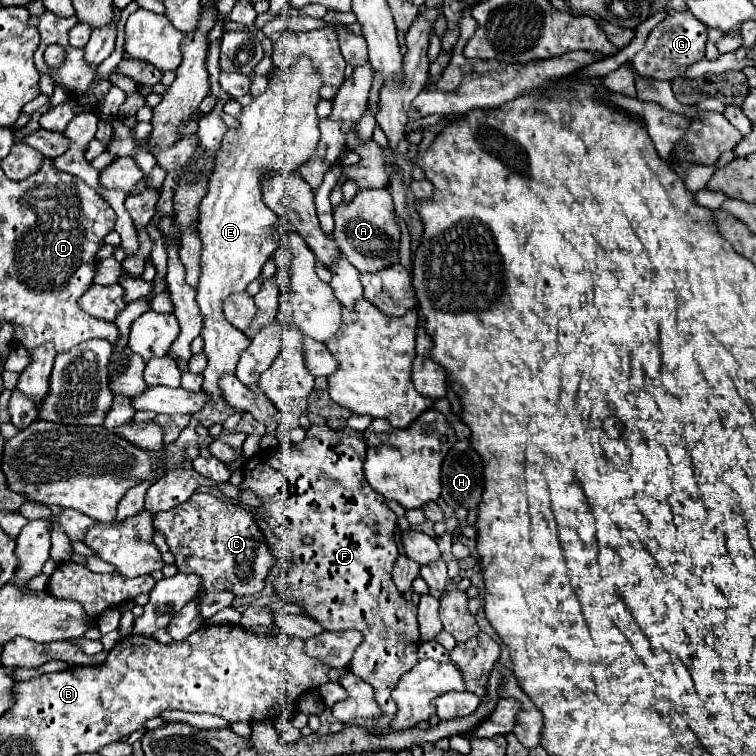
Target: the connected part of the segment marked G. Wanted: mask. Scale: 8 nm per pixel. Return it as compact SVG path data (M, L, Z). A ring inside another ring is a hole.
M669 11L667 17L651 31L645 47L631 59L631 63L643 77L651 77L655 81L673 81L681 75L681 71L685 71L685 67L705 59L705 43L707 27L691 11Z

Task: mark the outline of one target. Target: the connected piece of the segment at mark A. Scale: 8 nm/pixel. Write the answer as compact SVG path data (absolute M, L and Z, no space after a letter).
M387 189L357 191L349 203L333 207L333 217L337 247L357 271L379 271L399 263L399 227L393 219L393 199Z

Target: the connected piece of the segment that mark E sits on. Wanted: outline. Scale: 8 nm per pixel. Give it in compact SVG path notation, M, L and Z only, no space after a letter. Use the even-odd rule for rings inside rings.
M299 57L291 67L273 67L269 73L265 93L253 97L253 101L237 115L239 127L227 129L217 153L217 167L213 167L211 185L203 197L199 211L199 237L201 237L201 281L197 281L199 307L205 327L201 337L205 339L207 367L203 371L203 389L211 395L215 407L229 407L219 393L219 377L227 371L235 371L241 351L251 343L239 329L235 329L223 315L223 299L245 291L245 287L259 277L261 267L279 245L279 235L273 235L279 219L261 201L261 179L267 169L295 171L299 169L319 143L319 117L315 105L323 87L321 75L313 67L309 57Z

